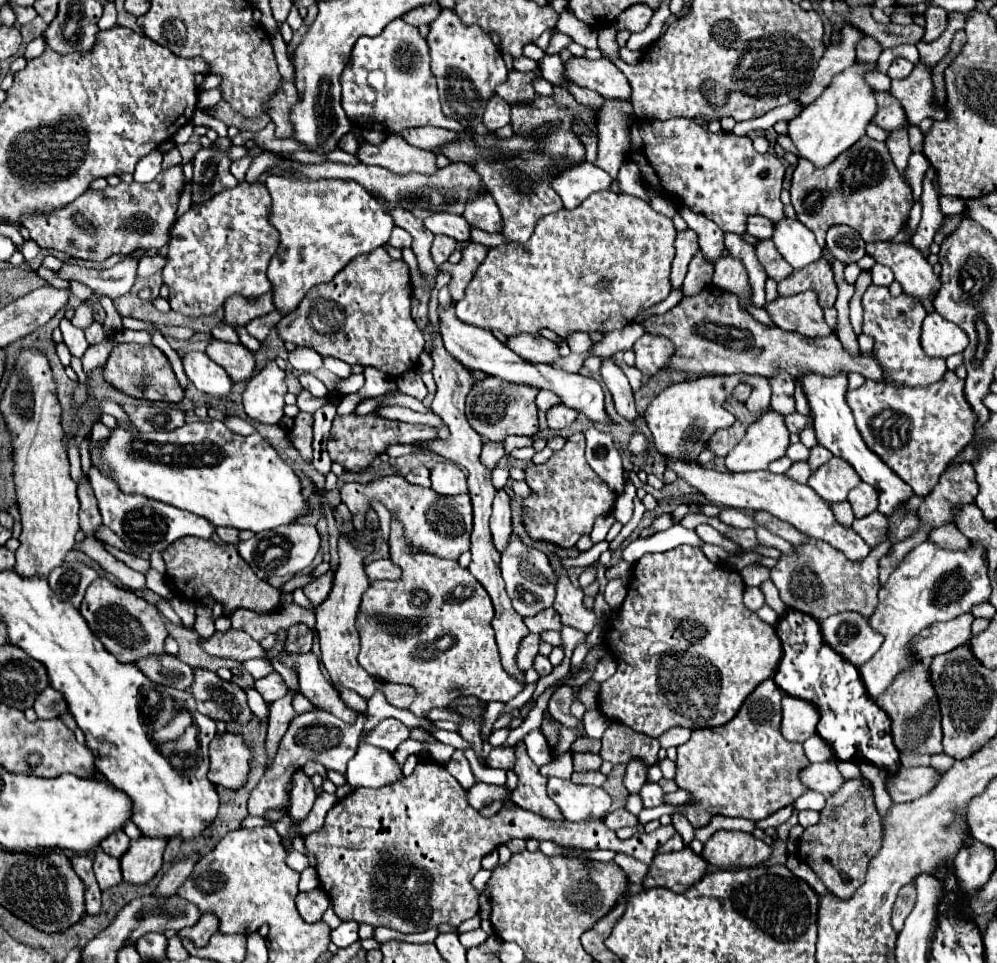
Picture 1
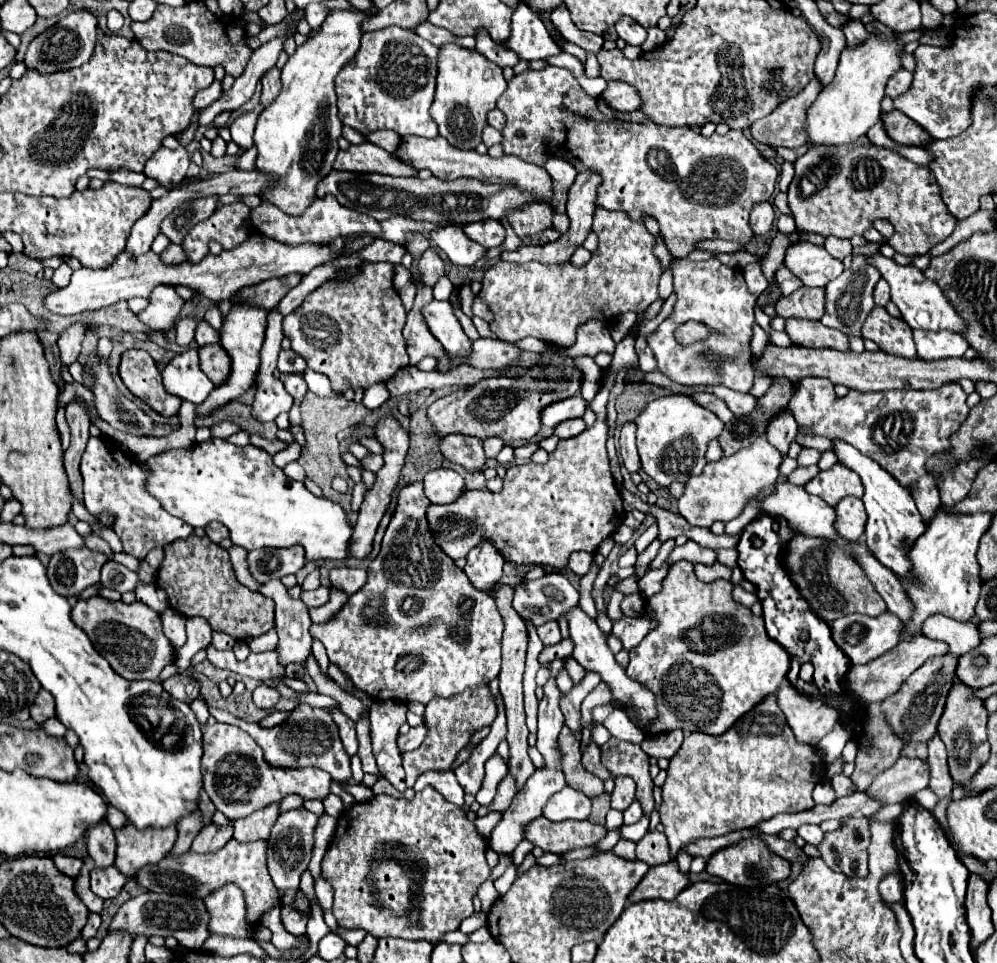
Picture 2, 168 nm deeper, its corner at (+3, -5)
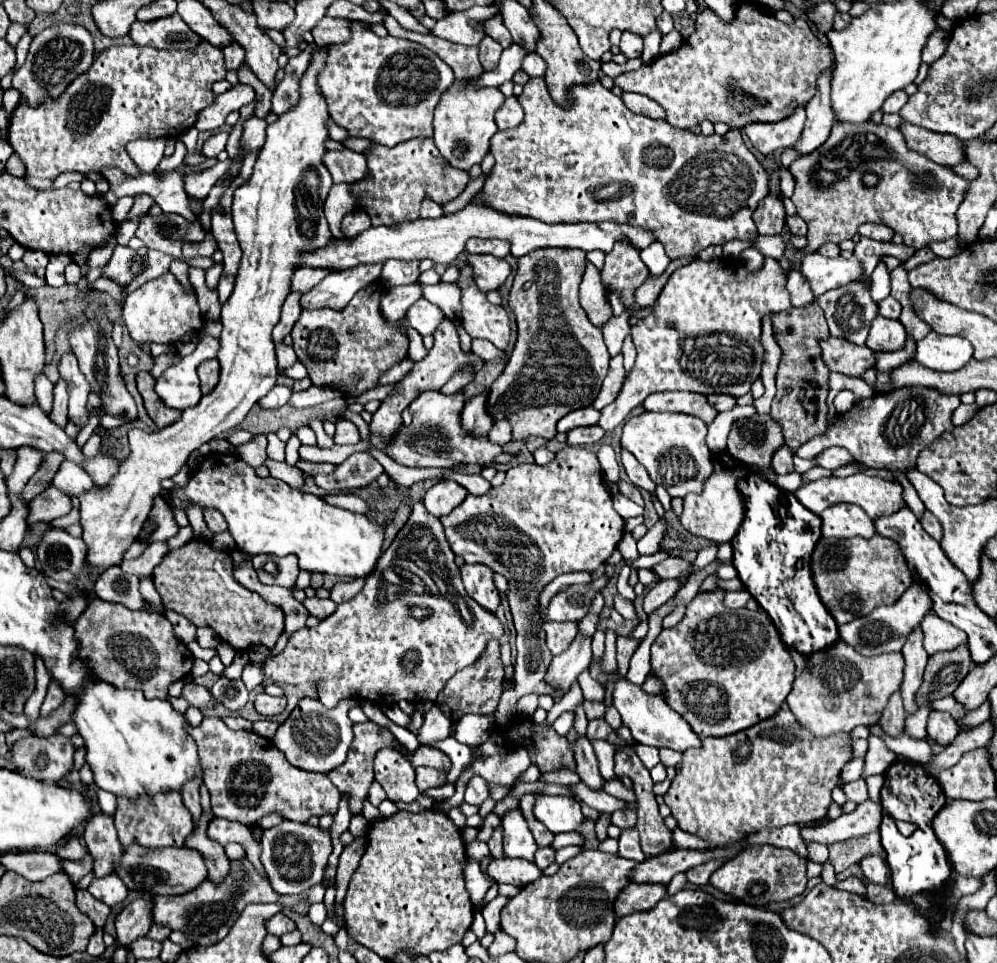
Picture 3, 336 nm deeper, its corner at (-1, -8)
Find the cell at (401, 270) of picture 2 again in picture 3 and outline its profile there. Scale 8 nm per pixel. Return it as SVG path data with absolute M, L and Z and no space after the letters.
M406 318L402 319L402 324L404 325L406 334L408 334L408 338L410 338L410 350L408 350L408 356L410 356L412 360L416 358L416 362L418 362L418 360L422 360L422 358L428 354L426 348L424 348L424 344L422 344L422 336L416 334L416 330L412 330L412 326L408 326L408 320L406 320Z

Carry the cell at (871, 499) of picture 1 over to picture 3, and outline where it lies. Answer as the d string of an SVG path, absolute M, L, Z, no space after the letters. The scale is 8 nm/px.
M836 504L820 514L822 518L822 536L824 538L872 538L876 534L872 518L864 514L860 506Z

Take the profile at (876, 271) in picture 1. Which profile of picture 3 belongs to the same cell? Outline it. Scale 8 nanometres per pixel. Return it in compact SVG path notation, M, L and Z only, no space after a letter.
M892 296L884 298L878 304L878 308L880 308L880 314L884 314L884 318L894 318L894 320L898 320L900 318L900 312L902 312L900 302L896 302L896 298L892 298Z

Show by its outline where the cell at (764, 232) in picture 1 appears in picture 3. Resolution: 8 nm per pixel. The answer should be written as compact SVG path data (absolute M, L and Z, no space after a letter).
M772 194L768 198L764 198L760 202L760 206L754 210L752 214L756 226L758 226L758 234L766 234L766 236L774 236L780 234L784 228L784 204L780 198L774 198Z

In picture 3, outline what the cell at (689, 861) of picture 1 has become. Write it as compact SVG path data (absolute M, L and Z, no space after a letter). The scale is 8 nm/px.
M630 884L616 898L616 916L622 918L622 916L632 914L636 910L650 910L660 900L664 900L666 896L668 896L666 894L666 886Z

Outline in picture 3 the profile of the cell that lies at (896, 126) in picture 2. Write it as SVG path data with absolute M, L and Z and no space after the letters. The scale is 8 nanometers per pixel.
M902 124L900 132L906 138L910 150L938 162L944 166L954 166L964 162L964 144L950 134L932 134L920 126Z

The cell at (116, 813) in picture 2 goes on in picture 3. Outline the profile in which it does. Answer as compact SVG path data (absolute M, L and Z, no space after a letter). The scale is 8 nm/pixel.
M98 790L98 806L104 814L108 816L114 816L116 814L116 796L110 794L110 792L104 792L104 790Z

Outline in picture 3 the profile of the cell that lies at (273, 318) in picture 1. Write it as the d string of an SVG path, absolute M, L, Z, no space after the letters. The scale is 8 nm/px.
M382 262L378 264L362 264L354 266L352 270L336 270L328 272L320 284L316 284L312 290L304 294L304 308L306 310L316 310L316 308L334 308L342 310L352 296L364 288L368 282L380 280L382 272Z

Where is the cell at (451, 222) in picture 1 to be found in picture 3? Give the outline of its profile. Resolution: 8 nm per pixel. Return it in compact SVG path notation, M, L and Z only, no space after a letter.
M464 252L464 256L466 262L472 266L474 282L482 292L498 290L510 274L510 266L506 260L492 258L488 254L468 254L468 252Z

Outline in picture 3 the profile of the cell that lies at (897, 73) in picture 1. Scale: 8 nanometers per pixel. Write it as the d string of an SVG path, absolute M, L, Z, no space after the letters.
M898 90L896 94L888 96L888 100L884 102L882 112L900 112L900 108L908 102L908 94L904 90Z

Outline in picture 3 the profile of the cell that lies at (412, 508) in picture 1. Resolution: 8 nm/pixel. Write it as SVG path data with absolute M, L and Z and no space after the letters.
M566 446L562 448L556 458L546 464L520 464L516 468L510 468L506 472L506 480L502 486L496 486L490 494L474 496L468 494L466 500L456 506L448 516L440 518L446 530L446 540L450 542L450 548L456 556L462 556L464 562L478 562L494 572L502 574L510 582L508 590L508 602L516 626L516 674L514 674L514 686L502 692L498 710L494 712L496 726L504 726L504 722L510 722L516 716L516 704L526 694L550 694L556 700L556 692L552 686L544 682L546 668L550 666L552 654L546 648L544 642L544 630L542 620L536 608L536 600L540 590L554 580L556 576L564 572L594 572L598 566L602 566L612 552L616 550L618 542L624 536L624 518L614 510L612 506L612 494L606 488L604 474L598 462L596 452L588 452L578 446Z

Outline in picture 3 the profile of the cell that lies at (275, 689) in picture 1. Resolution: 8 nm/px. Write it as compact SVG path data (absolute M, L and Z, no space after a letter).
M262 692L262 694L256 694L254 708L262 716L274 716L274 714L280 714L286 708L286 698L284 696L274 698L274 696L268 696L266 692Z

